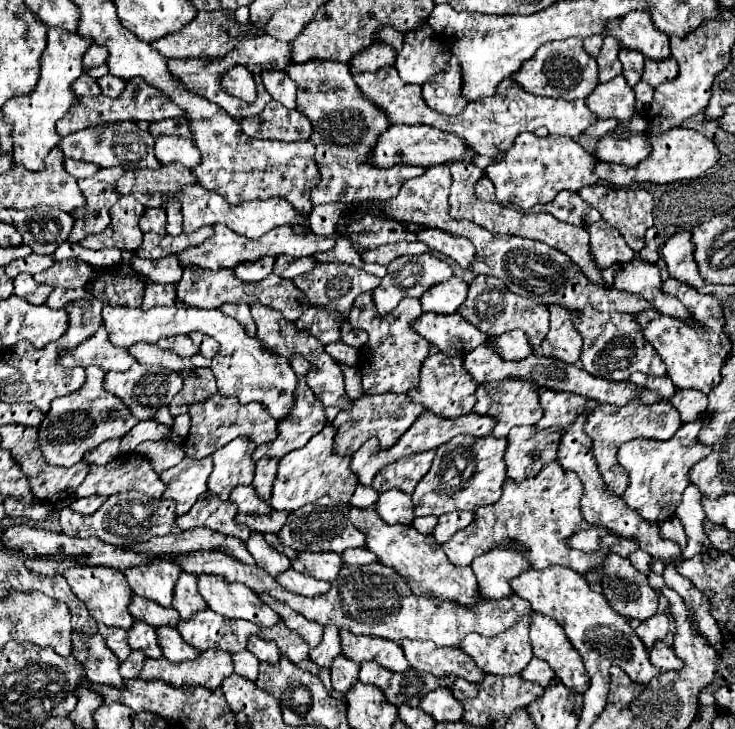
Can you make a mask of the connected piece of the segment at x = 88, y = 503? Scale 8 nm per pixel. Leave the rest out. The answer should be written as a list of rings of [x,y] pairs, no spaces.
[[[87,496],[87,498],[77,498],[73,500],[73,504],[69,506],[71,510],[79,512],[79,514],[93,514],[97,512],[97,508],[103,504],[105,496]]]

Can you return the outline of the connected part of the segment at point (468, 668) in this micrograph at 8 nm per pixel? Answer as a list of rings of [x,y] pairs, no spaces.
[[[403,640],[401,648],[415,670],[431,672],[435,676],[445,676],[453,672],[459,678],[465,678],[467,682],[475,684],[481,682],[485,676],[481,670],[475,668],[473,660],[469,660],[465,652],[459,652],[459,648],[439,648],[433,642],[415,640]]]

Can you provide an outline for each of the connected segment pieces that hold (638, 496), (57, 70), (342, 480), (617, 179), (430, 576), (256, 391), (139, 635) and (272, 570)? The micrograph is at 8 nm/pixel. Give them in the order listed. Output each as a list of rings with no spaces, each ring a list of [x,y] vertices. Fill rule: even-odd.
[[[701,420],[683,424],[671,440],[651,440],[651,438],[635,438],[625,442],[619,448],[619,464],[629,472],[629,486],[623,494],[629,508],[633,508],[645,520],[657,520],[661,512],[663,518],[669,518],[675,508],[677,500],[681,500],[681,492],[685,484],[689,484],[689,470],[695,462],[703,460],[713,448],[705,446],[697,440],[701,430]]]
[[[49,28],[45,56],[41,58],[41,78],[37,82],[37,88],[33,90],[33,94],[21,96],[17,100],[9,100],[9,104],[5,104],[5,120],[13,124],[13,164],[25,166],[31,172],[39,172],[45,168],[43,162],[45,156],[61,140],[61,136],[55,132],[55,122],[67,114],[75,98],[71,84],[83,74],[81,58],[91,44],[93,40],[79,36],[79,32]]]
[[[327,426],[319,434],[315,434],[303,448],[289,452],[283,460],[279,460],[279,472],[273,482],[271,492],[271,508],[273,510],[285,510],[293,512],[301,508],[303,504],[315,502],[321,496],[329,496],[337,502],[349,502],[357,488],[357,476],[351,472],[349,456],[337,456],[333,452],[333,438],[337,434],[337,428]]]
[[[677,126],[677,128],[671,128],[671,130],[659,132],[659,134],[647,134],[647,140],[651,142],[651,152],[633,170],[625,168],[625,166],[609,164],[609,162],[597,162],[595,174],[599,176],[599,180],[601,182],[611,182],[611,184],[621,186],[621,188],[627,188],[631,184],[643,184],[643,182],[671,184],[671,182],[677,182],[677,180],[689,180],[689,178],[701,176],[719,158],[719,152],[717,152],[715,144],[697,130]]]
[[[375,504],[367,508],[351,506],[349,520],[355,524],[357,530],[365,534],[365,546],[377,554],[379,562],[395,568],[407,580],[413,592],[437,596],[439,600],[457,600],[461,604],[473,604],[477,596],[477,580],[473,576],[473,570],[449,564],[445,552],[441,552],[441,546],[433,540],[431,534],[419,534],[413,526],[385,524],[377,514]]]
[[[105,306],[103,308],[103,324],[109,332],[110,341],[117,347],[129,349],[137,342],[155,344],[159,338],[203,332],[215,338],[221,344],[221,350],[213,357],[210,369],[217,378],[219,394],[235,396],[241,404],[261,402],[267,406],[273,418],[281,420],[289,414],[293,406],[293,392],[297,386],[297,376],[289,366],[287,358],[281,358],[269,352],[263,342],[255,336],[249,336],[245,328],[231,316],[217,310],[201,310],[201,308],[181,308],[181,306],[155,306],[149,310],[127,308],[127,306]]]
[[[135,620],[133,626],[129,628],[129,646],[133,650],[141,648],[149,658],[159,658],[161,656],[161,648],[157,644],[157,634],[155,628],[149,628],[149,624]]]
[[[251,532],[251,536],[247,538],[247,548],[253,554],[255,562],[259,568],[267,570],[271,576],[277,576],[281,572],[285,572],[285,568],[291,568],[291,562],[285,554],[277,552],[273,546],[269,546],[263,538],[263,534],[259,532]]]

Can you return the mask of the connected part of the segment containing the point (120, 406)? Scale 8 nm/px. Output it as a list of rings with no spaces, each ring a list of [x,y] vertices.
[[[89,366],[85,372],[85,384],[77,392],[63,396],[61,400],[53,400],[51,410],[45,414],[45,420],[39,428],[39,446],[49,464],[69,468],[81,462],[87,450],[97,448],[97,444],[109,438],[123,438],[139,422],[117,396],[103,388],[103,368]]]

